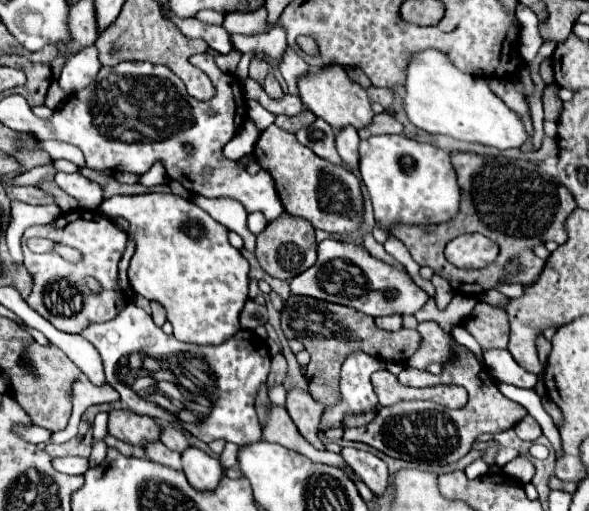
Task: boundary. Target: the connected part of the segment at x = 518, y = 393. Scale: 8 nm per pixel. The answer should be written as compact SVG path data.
M496 381L496 385L498 385L498 389L500 389L502 393L506 393L508 399L514 399L514 401L518 401L518 403L524 405L524 409L540 423L542 433L548 437L548 441L550 441L552 447L556 449L556 455L560 455L560 453L562 453L562 451L560 451L560 433L558 433L556 425L554 425L552 417L544 411L544 407L542 407L542 397L540 397L536 391L518 389L518 387L500 383L500 381Z

